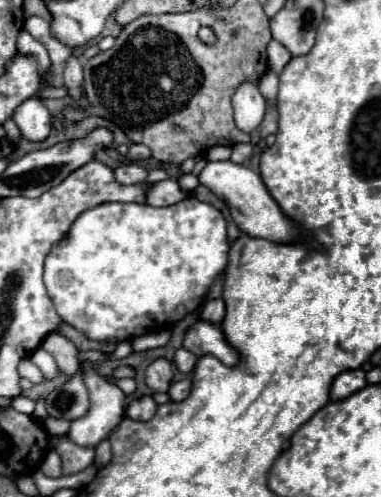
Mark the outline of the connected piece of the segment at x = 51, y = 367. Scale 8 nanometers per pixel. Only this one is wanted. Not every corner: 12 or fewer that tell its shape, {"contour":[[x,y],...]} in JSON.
{"contour":[[38,348],[30,360],[40,368],[44,380],[60,372],[46,350]]}

